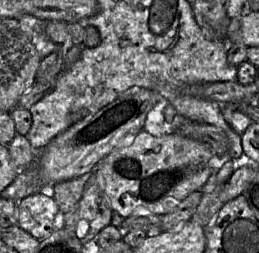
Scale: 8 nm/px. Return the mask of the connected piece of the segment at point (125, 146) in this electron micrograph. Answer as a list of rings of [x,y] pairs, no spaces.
[[[141,130],[126,136],[95,168],[97,182],[112,211],[124,219],[134,215],[165,215],[174,210],[186,197],[200,191],[207,179],[216,171],[216,154],[205,143],[177,132],[155,136]]]

